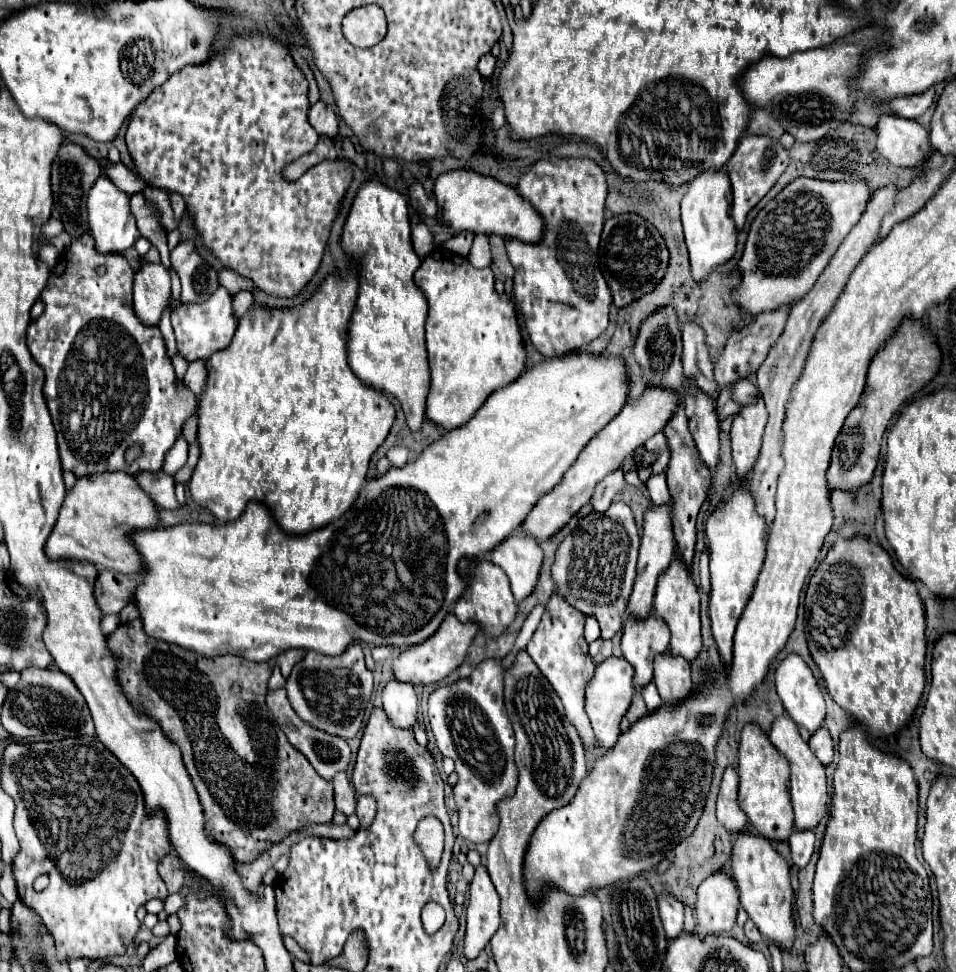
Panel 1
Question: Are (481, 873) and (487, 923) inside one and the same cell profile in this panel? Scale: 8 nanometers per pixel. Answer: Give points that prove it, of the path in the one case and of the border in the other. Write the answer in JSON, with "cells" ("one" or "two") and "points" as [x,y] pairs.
{"cells":"one","points":[[490,920]]}

